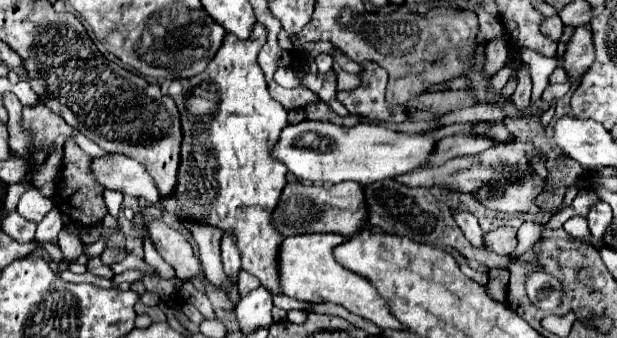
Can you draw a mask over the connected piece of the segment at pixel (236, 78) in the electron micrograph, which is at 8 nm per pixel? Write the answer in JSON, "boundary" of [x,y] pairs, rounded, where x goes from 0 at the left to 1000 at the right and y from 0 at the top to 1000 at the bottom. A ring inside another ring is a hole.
{"boundary":[[[412,71],[399,118],[370,95],[337,201],[314,231],[295,237],[298,260],[282,284],[295,367],[288,533],[282,568],[259,586],[259,609],[295,663],[337,663],[360,686],[376,686],[392,757],[392,799],[451,870],[444,787],[457,698],[434,663],[434,639],[464,544],[467,503],[434,462],[434,438],[451,414],[467,355],[464,325],[434,278],[434,249],[418,189],[418,154],[428,124],[431,95],[421,71]]]}

